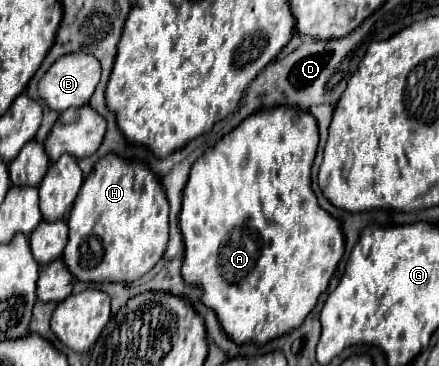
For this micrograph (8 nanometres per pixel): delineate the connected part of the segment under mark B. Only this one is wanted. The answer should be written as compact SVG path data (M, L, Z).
M84 51L64 55L56 63L52 63L52 67L40 79L40 83L38 83L40 97L54 111L66 111L70 107L82 107L90 101L90 97L92 97L92 93L100 81L100 73L102 73L100 61L94 55L84 53Z

